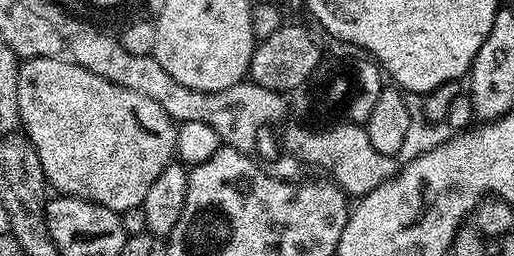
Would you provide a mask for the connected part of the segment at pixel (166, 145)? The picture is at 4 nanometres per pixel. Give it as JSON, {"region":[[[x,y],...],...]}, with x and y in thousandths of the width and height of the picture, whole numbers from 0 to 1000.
{"region":[[[93,223],[51,227],[37,258],[33,418],[43,516],[72,590],[72,621],[80,621],[89,719],[101,742],[107,734],[109,758],[185,785],[230,836],[276,801],[305,684],[340,613],[344,488],[313,434],[307,402],[282,387],[282,371],[267,371],[267,355],[251,355],[251,340],[228,340],[228,324],[212,324],[212,309],[150,262],[150,246]]]}

